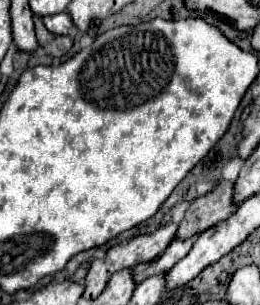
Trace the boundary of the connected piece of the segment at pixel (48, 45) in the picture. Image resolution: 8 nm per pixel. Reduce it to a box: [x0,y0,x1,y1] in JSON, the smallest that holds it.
[34,17,72,57]

